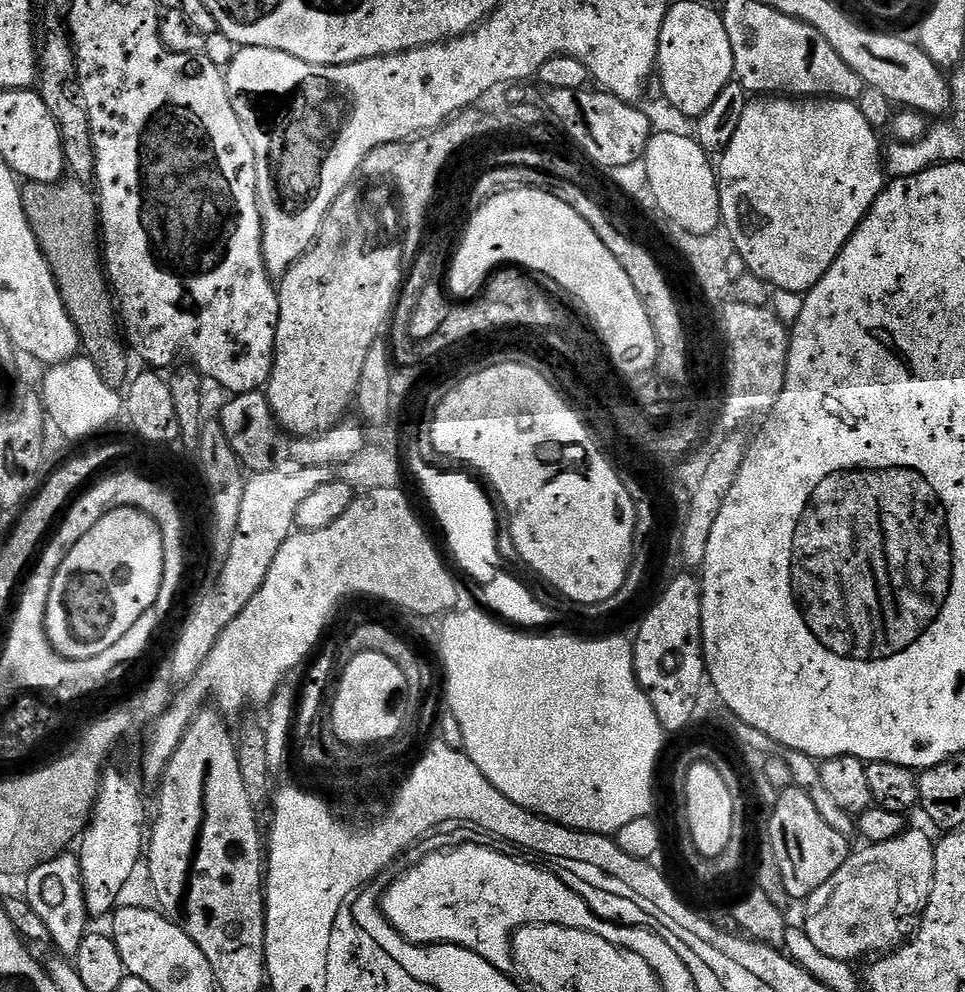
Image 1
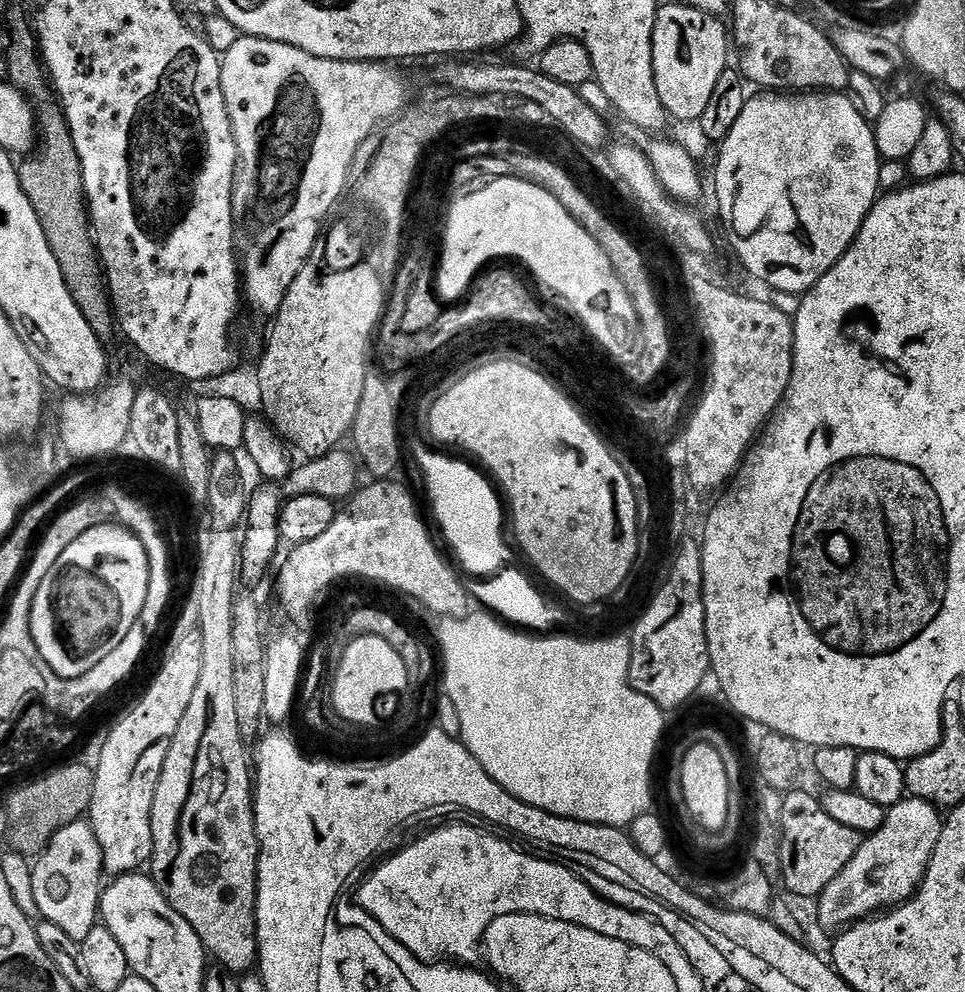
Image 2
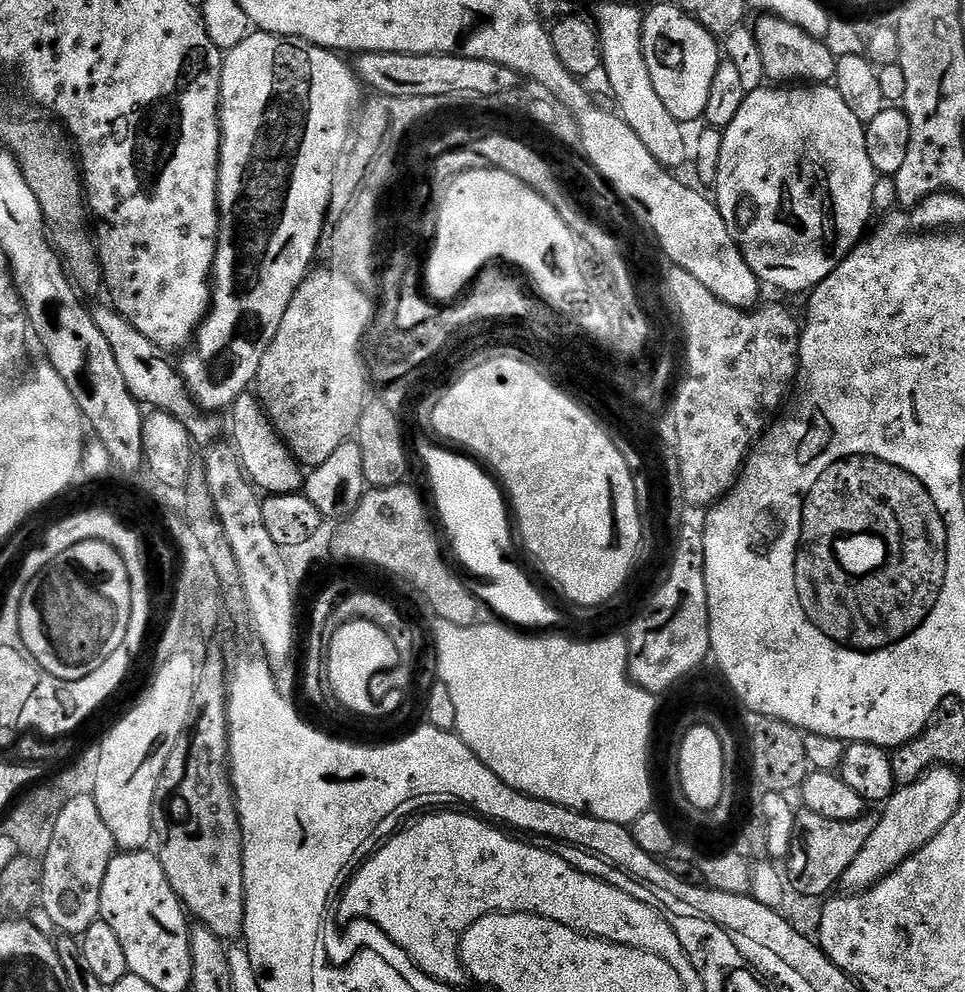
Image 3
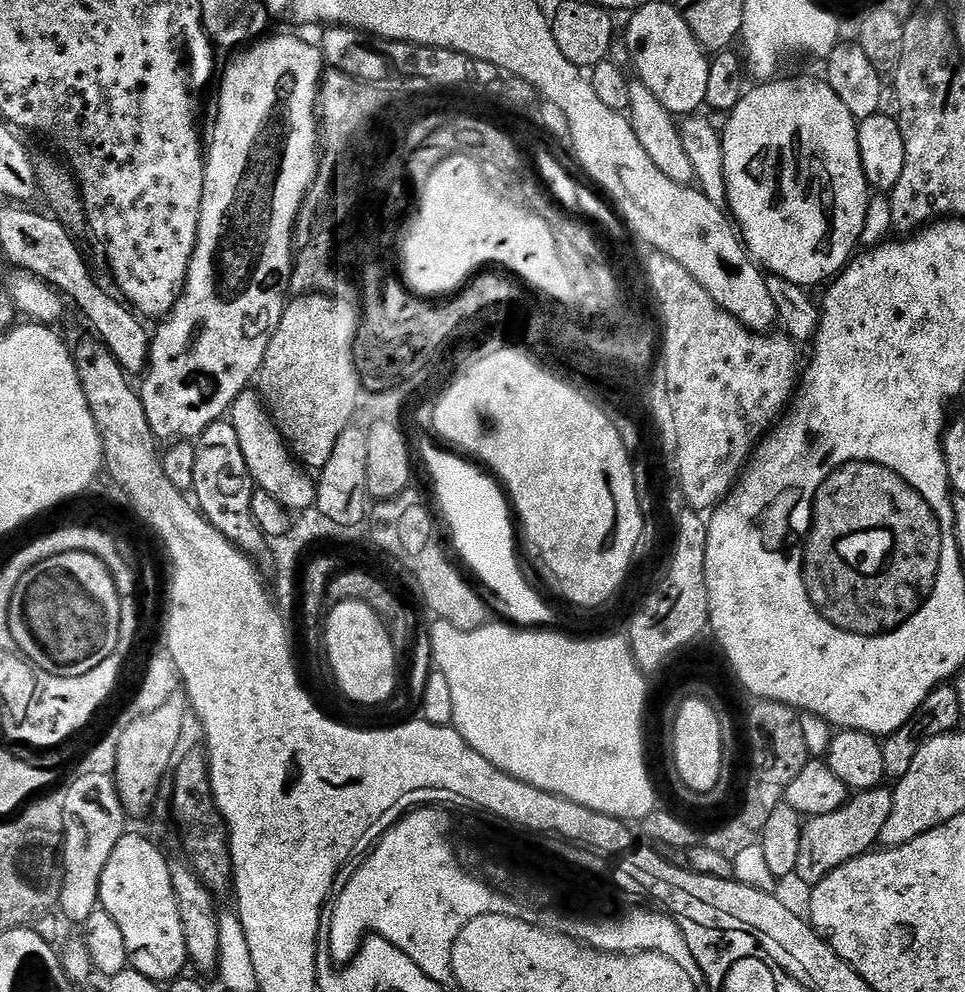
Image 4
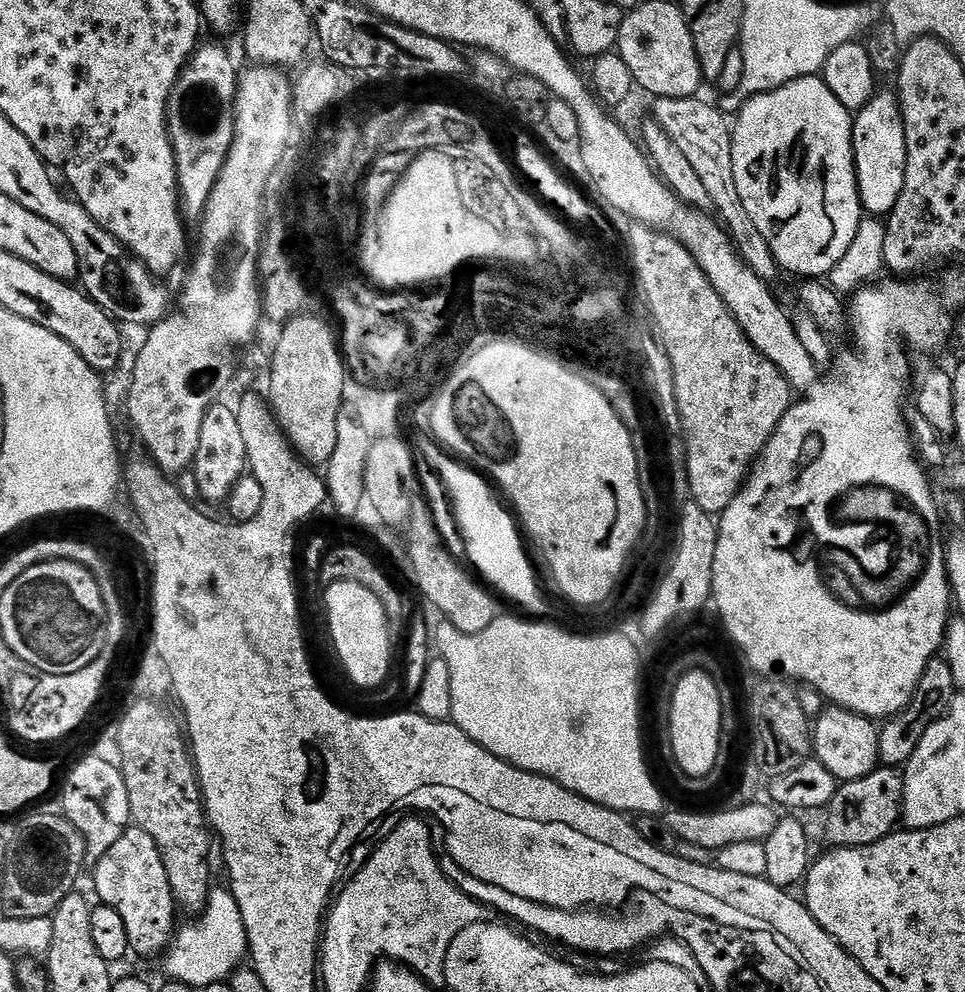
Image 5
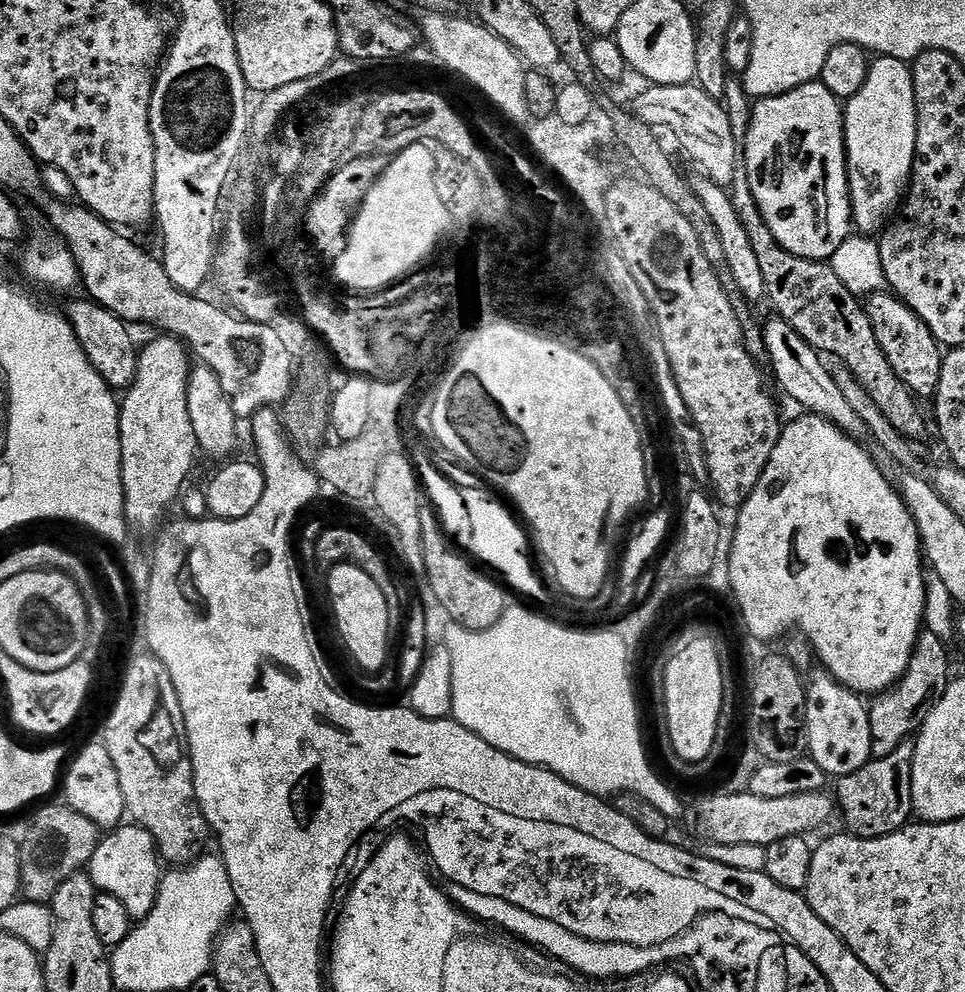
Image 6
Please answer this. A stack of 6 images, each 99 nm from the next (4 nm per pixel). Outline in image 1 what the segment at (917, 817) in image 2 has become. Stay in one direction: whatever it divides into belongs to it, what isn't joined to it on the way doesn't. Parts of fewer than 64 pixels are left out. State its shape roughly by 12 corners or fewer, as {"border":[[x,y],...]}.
{"border":[[934,840],[853,851],[803,905],[822,954],[905,943],[934,882]]}

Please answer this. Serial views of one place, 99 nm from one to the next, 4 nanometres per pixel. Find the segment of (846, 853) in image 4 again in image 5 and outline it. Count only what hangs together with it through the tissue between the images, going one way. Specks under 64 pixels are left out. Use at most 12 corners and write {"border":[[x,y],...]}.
{"border":[[877,766],[828,803],[829,845],[870,846],[897,831],[904,774]]}

